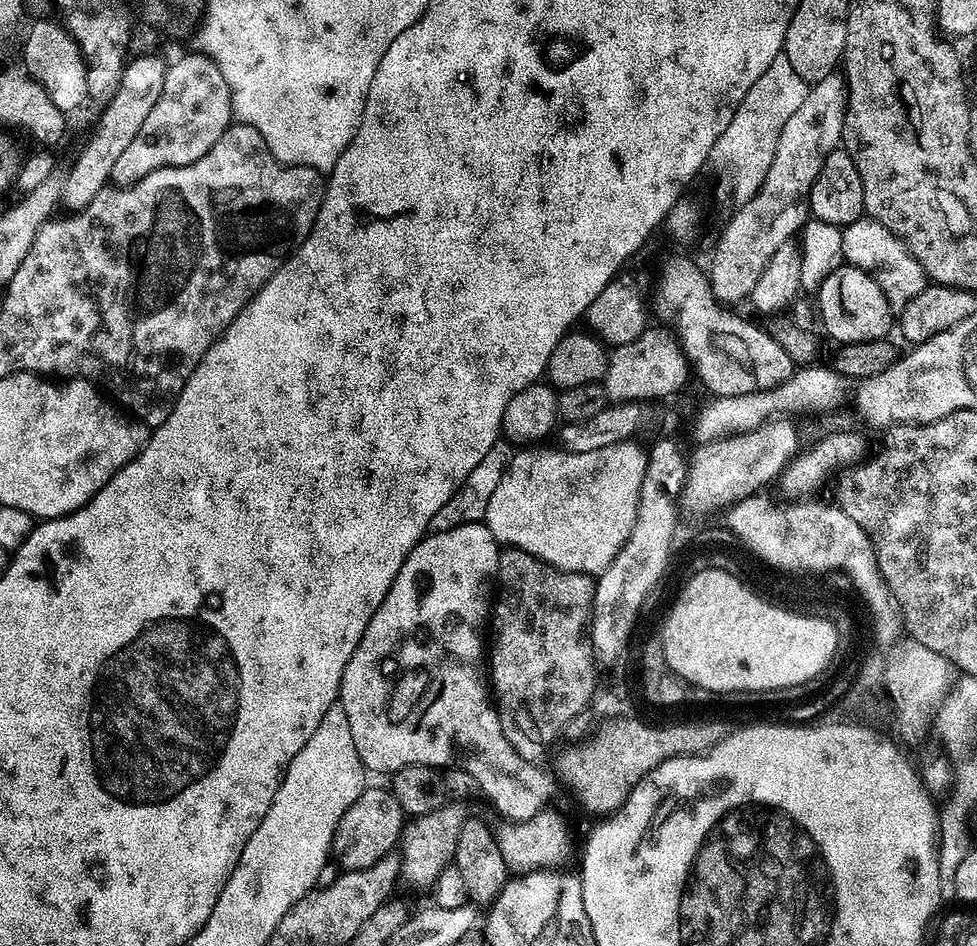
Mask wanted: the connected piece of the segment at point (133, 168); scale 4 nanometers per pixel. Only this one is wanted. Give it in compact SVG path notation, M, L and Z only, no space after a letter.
M191 55L180 56L165 67L162 94L154 102L154 110L150 110L130 146L114 162L111 183L115 187L130 188L154 170L194 163L233 123L232 100L222 72L208 56Z

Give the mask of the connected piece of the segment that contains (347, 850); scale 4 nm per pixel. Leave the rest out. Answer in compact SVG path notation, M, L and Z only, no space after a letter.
M365 787L364 793L357 798L354 806L342 814L334 830L331 855L341 865L341 869L353 872L366 866L374 866L384 855L399 845L406 823L406 814L400 809L400 803L387 787Z

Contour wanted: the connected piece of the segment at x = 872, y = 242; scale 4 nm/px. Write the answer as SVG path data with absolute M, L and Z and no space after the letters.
M871 218L855 220L842 229L841 236L844 260L856 268L861 268L874 278L874 282L878 282L893 313L899 314L906 306L906 302L910 302L910 298L922 294L926 287L926 277L918 258L914 258L908 247L890 230L886 230L882 222Z

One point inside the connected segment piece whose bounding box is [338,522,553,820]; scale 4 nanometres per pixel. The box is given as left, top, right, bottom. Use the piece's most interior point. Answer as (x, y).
(415, 691)

